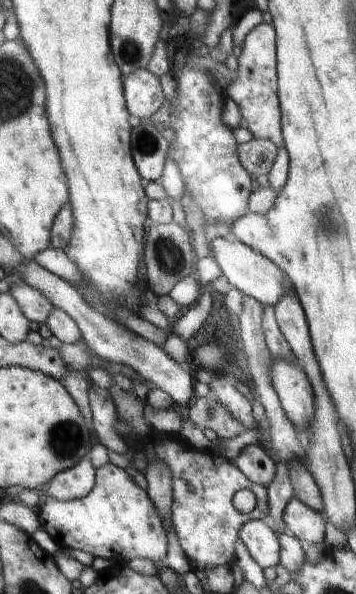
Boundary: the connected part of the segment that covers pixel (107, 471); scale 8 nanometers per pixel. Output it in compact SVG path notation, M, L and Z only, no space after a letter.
M111 462L95 470L95 484L88 495L70 501L47 496L42 504L37 516L43 528L64 549L83 550L96 558L112 558L120 562L138 557L153 563L166 560L166 529L155 502L142 487L132 483L124 468L118 469Z

